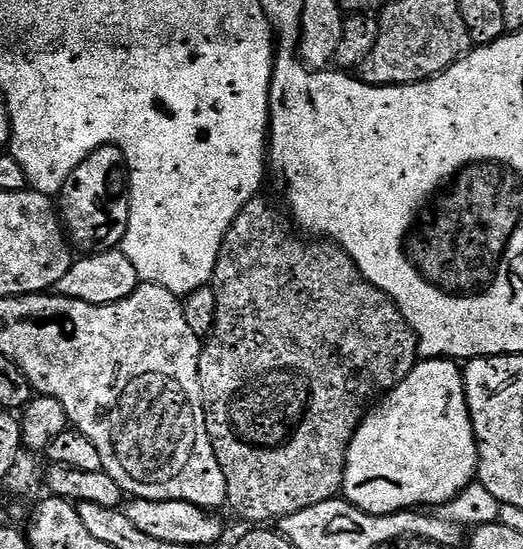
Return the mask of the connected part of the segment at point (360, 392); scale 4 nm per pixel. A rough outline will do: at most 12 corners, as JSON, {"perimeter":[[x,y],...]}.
{"perimeter":[[261,195],[223,239],[201,402],[228,508],[341,493],[419,360]]}

